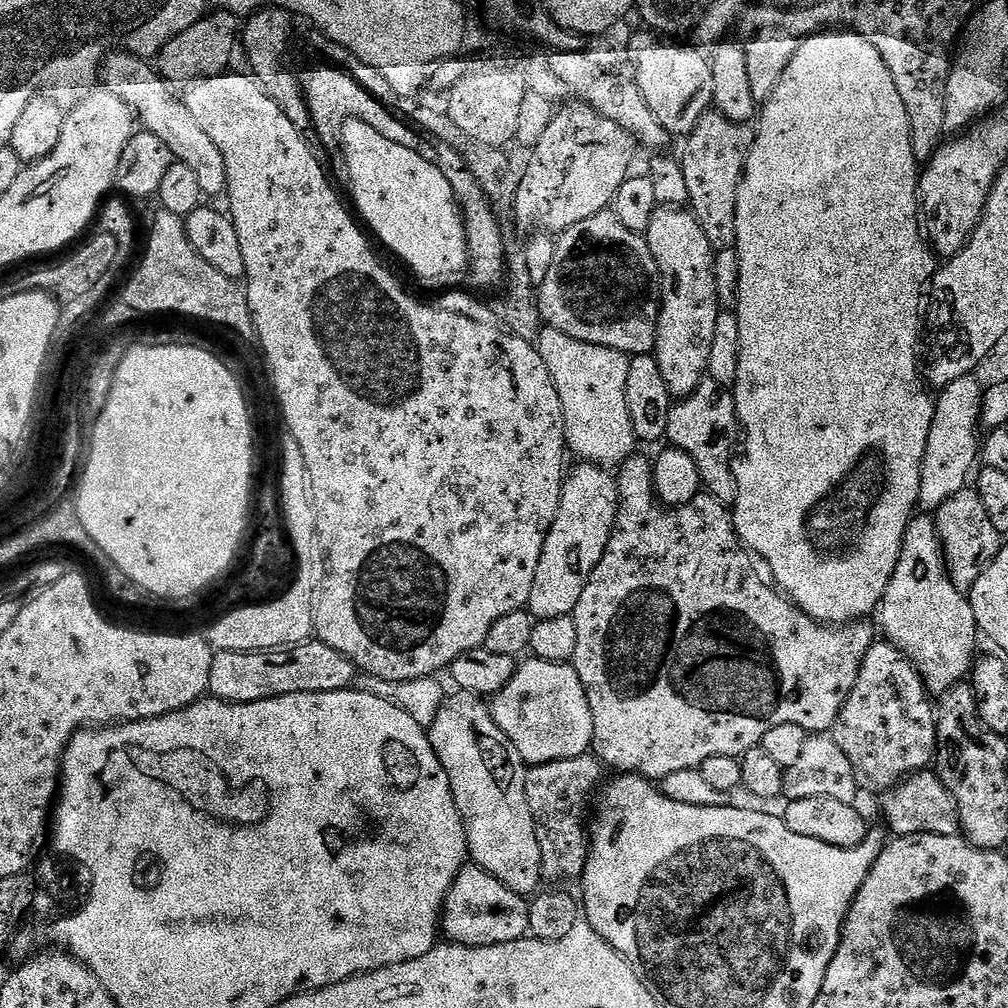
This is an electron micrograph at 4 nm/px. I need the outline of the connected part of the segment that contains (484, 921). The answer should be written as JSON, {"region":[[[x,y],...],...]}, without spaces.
{"region":[[[472,862],[456,875],[448,897],[444,900],[442,932],[451,943],[471,948],[523,940],[529,935],[528,905],[529,901],[525,897],[510,890],[485,868],[479,868]]]}

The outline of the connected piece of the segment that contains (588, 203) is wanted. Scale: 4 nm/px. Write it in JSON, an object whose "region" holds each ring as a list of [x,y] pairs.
{"region":[[[587,104],[575,106],[561,112],[559,109],[553,115],[546,134],[530,150],[528,165],[523,165],[514,220],[528,234],[537,230],[559,234],[578,222],[586,222],[586,218],[594,218],[611,205],[622,182],[633,171],[632,159],[638,145],[632,135]]]}

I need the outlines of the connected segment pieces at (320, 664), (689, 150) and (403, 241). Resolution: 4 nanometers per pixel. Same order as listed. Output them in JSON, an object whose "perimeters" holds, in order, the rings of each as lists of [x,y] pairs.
{"perimeters":[[[[309,638],[305,640],[302,644],[294,644],[290,648],[271,648],[268,652],[216,652],[215,655],[213,655],[212,665],[210,666],[210,682],[208,683],[208,692],[211,693],[211,695],[215,697],[215,699],[224,700],[228,704],[249,704],[250,702],[262,702],[263,700],[269,700],[270,698],[278,698],[279,696],[285,696],[286,694],[302,694],[303,692],[342,692],[351,689],[353,685],[355,685],[352,683],[355,682],[356,676],[358,680],[358,669],[356,665],[350,662],[350,658],[346,658],[342,654],[338,654],[338,650],[334,650],[330,646],[326,646],[321,640]]],[[[715,110],[707,112],[683,141],[684,156],[680,165],[686,174],[686,187],[690,189],[688,208],[698,226],[702,226],[702,234],[706,234],[713,253],[736,246],[738,190],[755,141],[756,129],[752,124],[735,124]]],[[[348,120],[342,126],[340,150],[342,161],[348,167],[348,180],[352,183],[352,200],[357,208],[355,211],[370,232],[372,227],[371,235],[376,235],[422,283],[443,290],[455,289],[463,280],[465,283],[470,267],[464,220],[460,216],[454,190],[450,190],[450,182],[446,182],[446,174],[442,174],[438,165],[429,157],[427,160],[424,152],[406,150],[406,146],[398,146],[398,142],[382,138],[378,130],[366,126],[366,122],[361,120]]]]}

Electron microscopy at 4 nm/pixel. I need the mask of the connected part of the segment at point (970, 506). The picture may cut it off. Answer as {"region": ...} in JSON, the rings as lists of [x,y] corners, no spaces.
{"region":[[[971,487],[962,489],[958,494],[940,504],[935,509],[934,519],[940,535],[940,545],[944,548],[944,558],[948,565],[948,576],[959,592],[969,593],[982,578],[986,566],[1000,553],[1002,533],[994,530],[994,522],[990,522],[990,514],[986,514],[986,506],[982,506],[982,498]]]}

